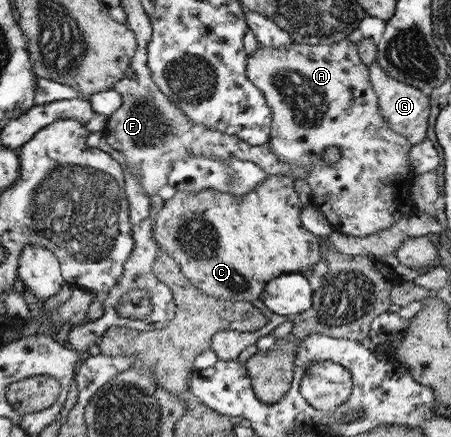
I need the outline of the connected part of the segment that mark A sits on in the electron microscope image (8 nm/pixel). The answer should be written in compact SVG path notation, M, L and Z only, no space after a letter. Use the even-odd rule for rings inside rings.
M344 39L334 44L314 45L290 43L287 47L282 48L270 48L260 45L254 54L247 55L247 76L251 79L252 84L255 84L256 88L259 88L263 92L263 95L267 99L267 104L271 107L272 114L274 114L274 119L271 124L271 135L267 145L280 162L296 164L296 166L306 168L306 172L308 172L306 180L310 189L312 189L313 195L311 204L327 218L334 231L346 236L362 238L391 227L397 220L419 213L416 205L414 205L411 192L411 186L415 178L412 175L412 165L408 161L408 154L412 150L412 145L408 143L408 139L396 133L395 130L392 130L388 125L387 119L382 115L382 110L379 108L378 94L375 92L374 85L371 83L369 67L360 60L357 43L352 42L350 39ZM336 146L342 152L342 159L328 165L324 161L324 152L328 148L334 148Z

